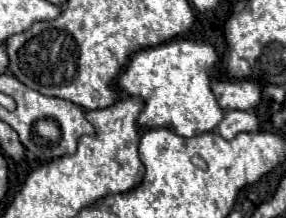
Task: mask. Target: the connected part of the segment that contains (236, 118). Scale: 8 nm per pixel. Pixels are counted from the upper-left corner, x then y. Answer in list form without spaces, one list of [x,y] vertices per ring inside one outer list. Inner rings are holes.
[[[227,111],[225,119],[217,125],[217,133],[225,139],[233,139],[239,133],[249,133],[259,129],[259,119],[253,111]]]

